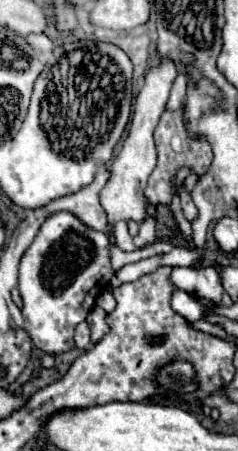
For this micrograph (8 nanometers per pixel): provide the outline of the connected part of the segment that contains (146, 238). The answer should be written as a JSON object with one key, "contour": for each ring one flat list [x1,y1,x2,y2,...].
{"contour":[[146,218,146,220,140,224,140,248,154,242,154,224,156,224,154,218]]}

